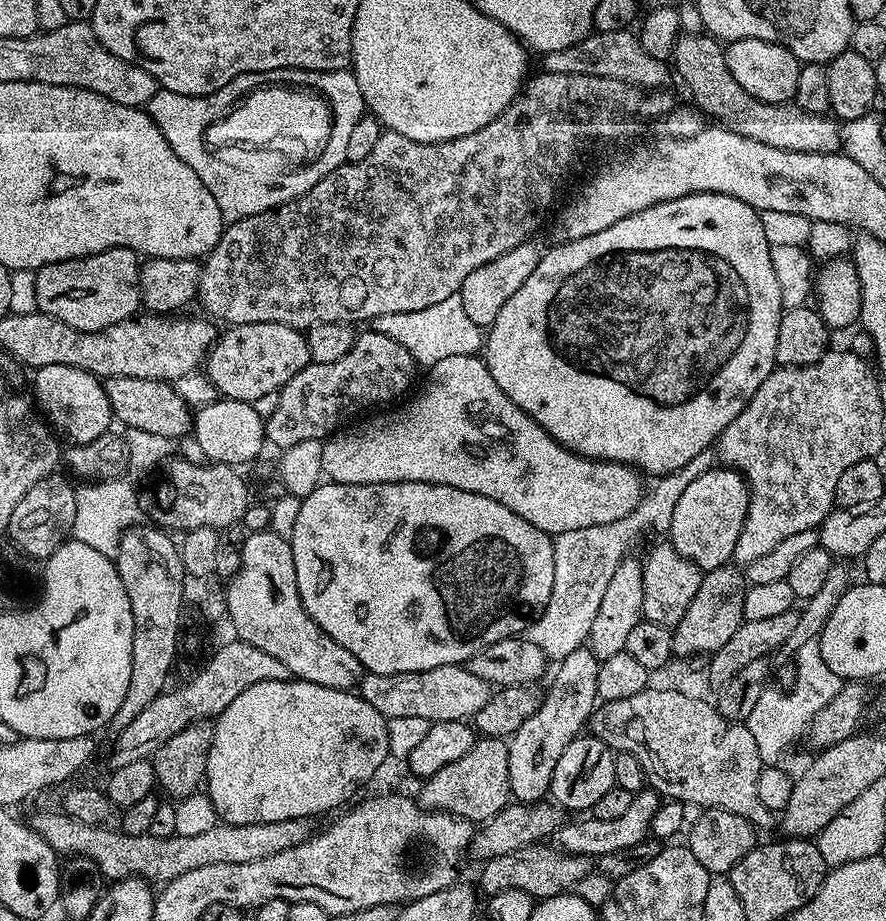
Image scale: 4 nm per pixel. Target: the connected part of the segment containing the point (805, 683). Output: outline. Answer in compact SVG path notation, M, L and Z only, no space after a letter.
M819 639L810 640L799 647L794 659L796 665L796 681L789 692L779 692L775 686L764 689L764 693L758 698L754 710L750 710L750 718L747 726L750 734L754 734L754 742L758 742L758 754L761 761L768 766L776 766L781 763L780 755L788 752L796 744L796 739L807 733L810 722L838 694L842 687L842 681L826 661L822 659Z

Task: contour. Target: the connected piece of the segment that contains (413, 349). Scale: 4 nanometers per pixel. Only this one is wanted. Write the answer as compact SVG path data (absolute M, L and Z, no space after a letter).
M458 294L423 310L379 315L370 322L370 328L371 331L386 334L387 337L402 343L416 362L425 368L431 368L441 360L457 354L475 355L484 344L483 331L467 317Z

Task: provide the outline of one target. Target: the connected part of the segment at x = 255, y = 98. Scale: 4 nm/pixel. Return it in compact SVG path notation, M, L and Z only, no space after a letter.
M279 68L273 72L242 74L226 82L222 90L209 96L183 96L157 90L154 98L150 98L150 102L146 105L146 111L150 119L158 126L158 130L162 130L162 138L170 142L170 150L174 150L174 154L178 154L178 158L182 158L182 162L186 162L186 166L190 166L190 170L198 174L202 186L206 186L206 190L214 194L214 202L218 202L218 210L222 210L225 221L228 222L250 218L250 214L262 214L266 210L277 208L280 204L297 200L302 194L306 194L306 190L318 186L318 182L326 178L326 174L333 172L339 164L345 163L346 145L348 145L350 134L354 130L354 125L366 114L362 90L358 90L355 76L344 72L307 72L297 68Z

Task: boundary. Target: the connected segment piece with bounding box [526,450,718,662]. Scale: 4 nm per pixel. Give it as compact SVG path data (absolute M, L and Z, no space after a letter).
M709 450L698 454L686 466L668 473L667 476L659 477L655 481L656 485L647 489L646 495L641 499L639 506L634 512L631 512L626 518L618 518L618 522L606 522L602 526L586 526L583 530L566 530L562 534L554 537L552 545L554 546L554 588L550 594L550 600L546 602L540 615L528 625L526 629L526 638L534 642L544 655L558 662L570 650L578 650L588 639L590 626L594 626L594 614L598 614L598 606L602 606L602 594L606 591L606 586L610 583L610 578L614 570L629 555L632 543L643 534L647 528L653 528L660 534L667 533L670 526L670 518L674 518L674 506L678 503L678 498L698 478L698 474L706 474L706 470L717 467L718 456L715 451Z

